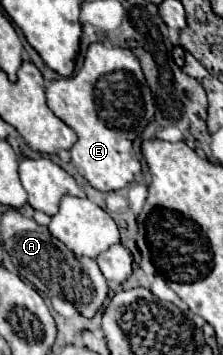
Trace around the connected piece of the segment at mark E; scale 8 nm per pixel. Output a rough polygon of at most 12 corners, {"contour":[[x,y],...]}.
{"contour":[[91,44],[81,70],[47,84],[77,132],[71,164],[121,190],[155,104],[129,48]]}

